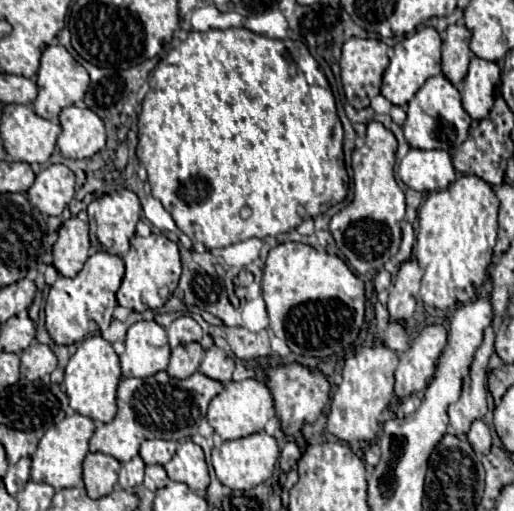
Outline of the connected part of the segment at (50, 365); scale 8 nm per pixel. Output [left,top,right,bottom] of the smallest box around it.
[20,343,56,381]

